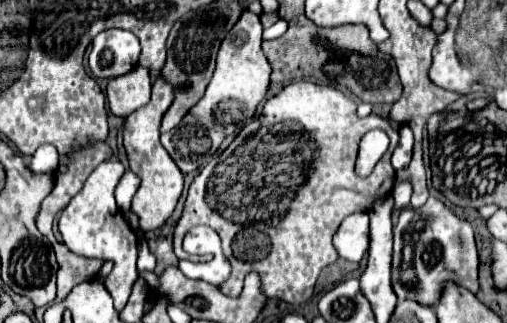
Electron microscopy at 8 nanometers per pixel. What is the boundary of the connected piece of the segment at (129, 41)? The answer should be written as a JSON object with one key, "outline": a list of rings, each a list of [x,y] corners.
{"outline":[[[106,29],[92,41],[90,71],[98,79],[114,79],[114,73],[130,73],[138,65],[141,47],[132,31]]]}

